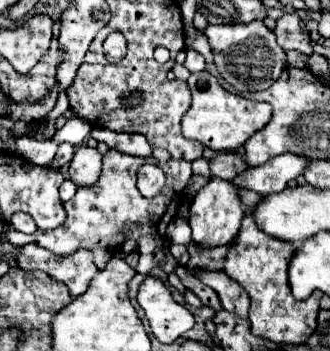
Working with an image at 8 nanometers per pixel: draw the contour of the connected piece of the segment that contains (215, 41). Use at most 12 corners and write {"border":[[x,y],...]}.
{"border":[[264,23],[210,25],[218,73],[240,93],[278,81],[286,53]]}

